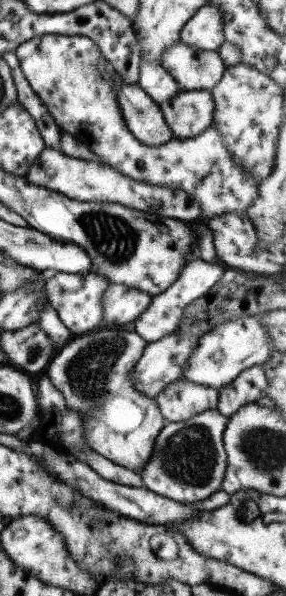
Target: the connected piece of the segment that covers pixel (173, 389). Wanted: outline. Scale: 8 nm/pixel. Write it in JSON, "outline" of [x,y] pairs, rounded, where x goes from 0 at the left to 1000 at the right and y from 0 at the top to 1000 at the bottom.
{"outline":[[[622,636],[594,643],[542,673],[587,711],[650,706],[720,688],[755,688],[762,669],[762,654]]]}

